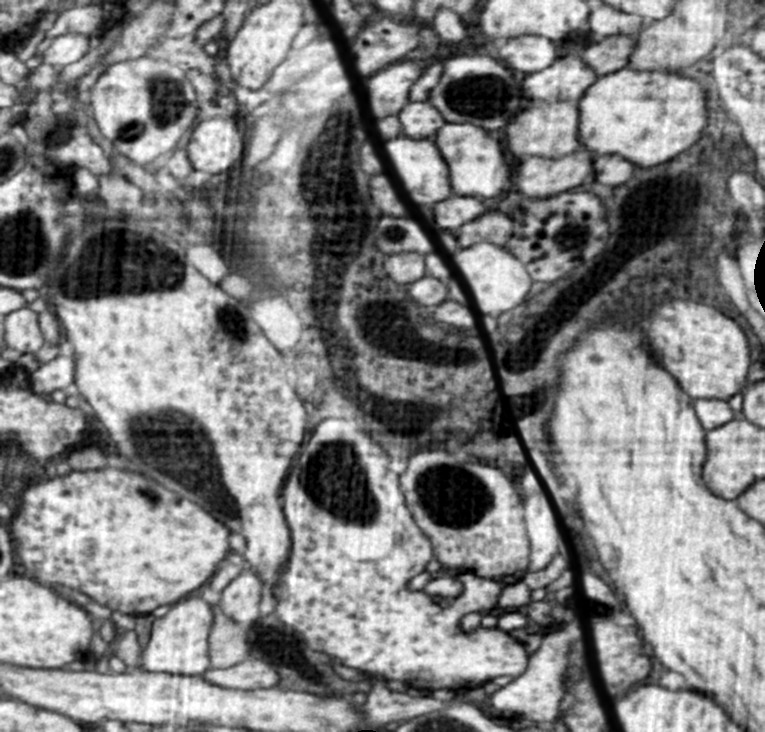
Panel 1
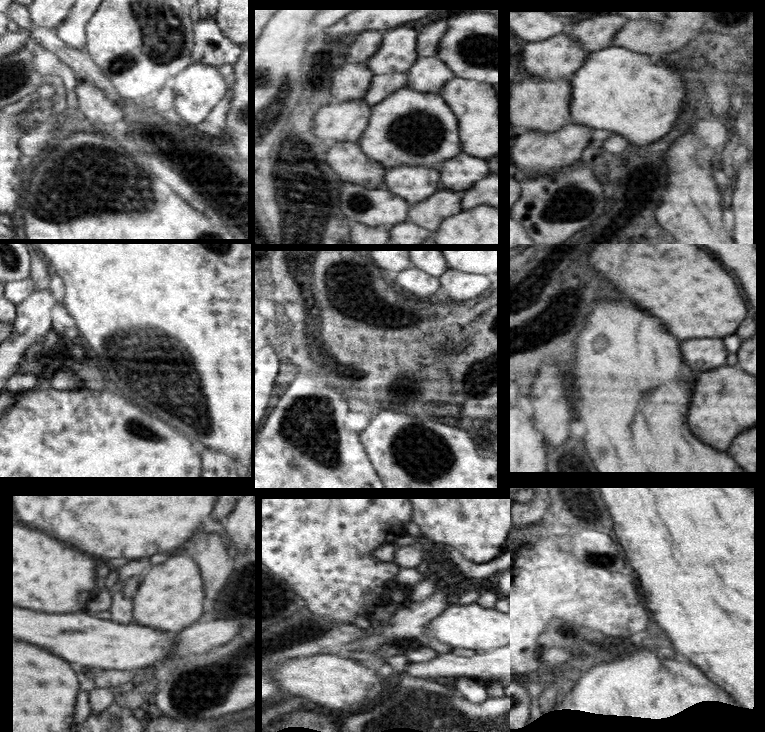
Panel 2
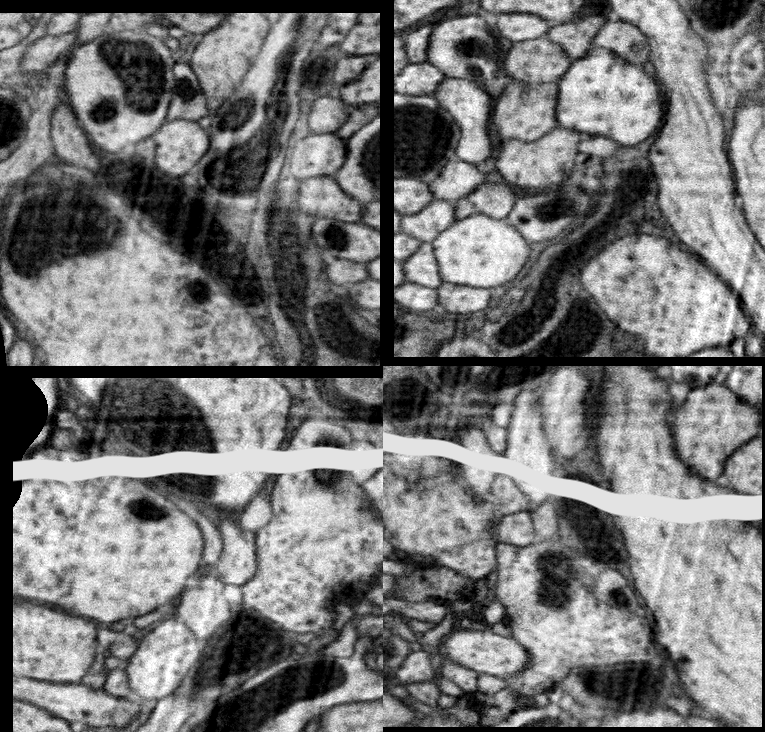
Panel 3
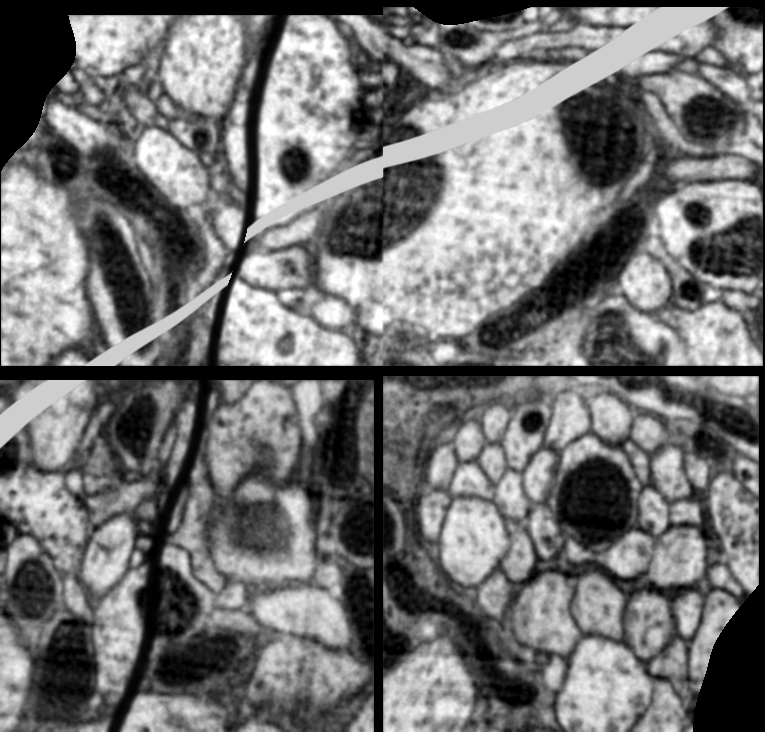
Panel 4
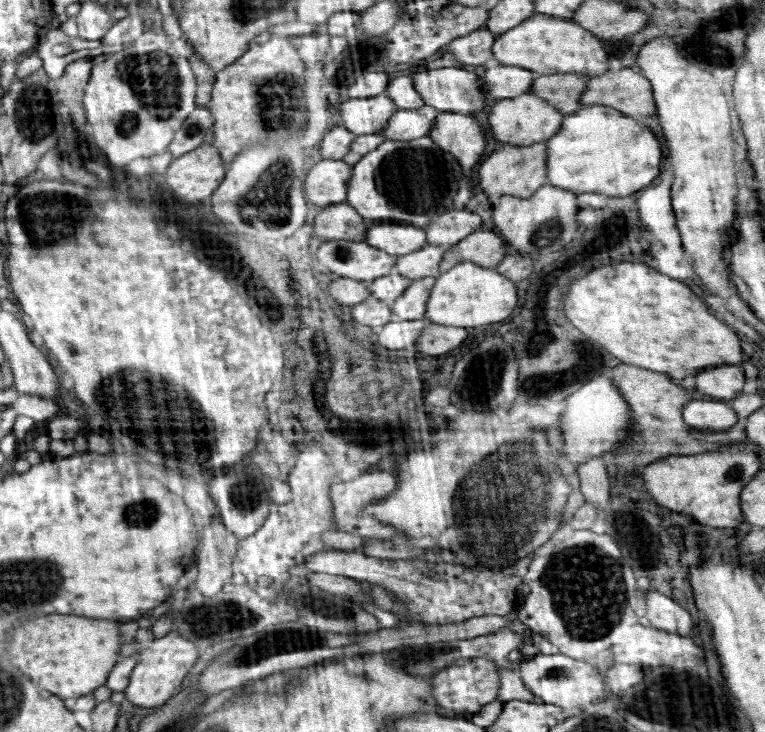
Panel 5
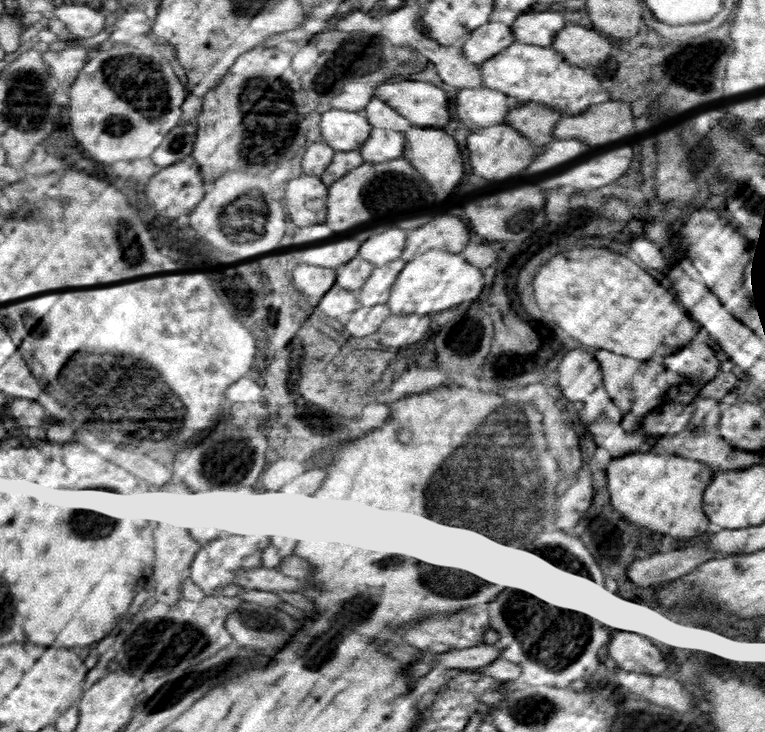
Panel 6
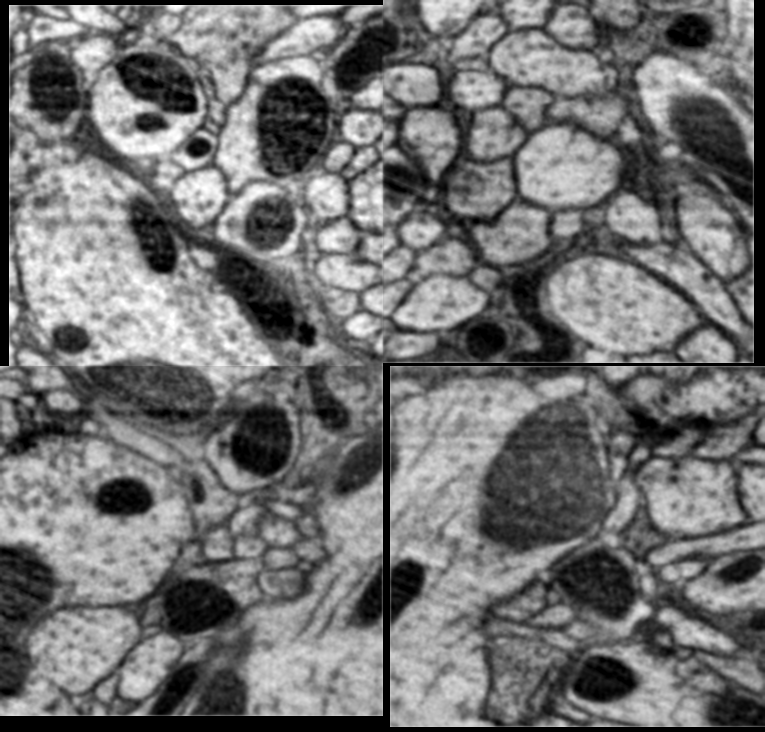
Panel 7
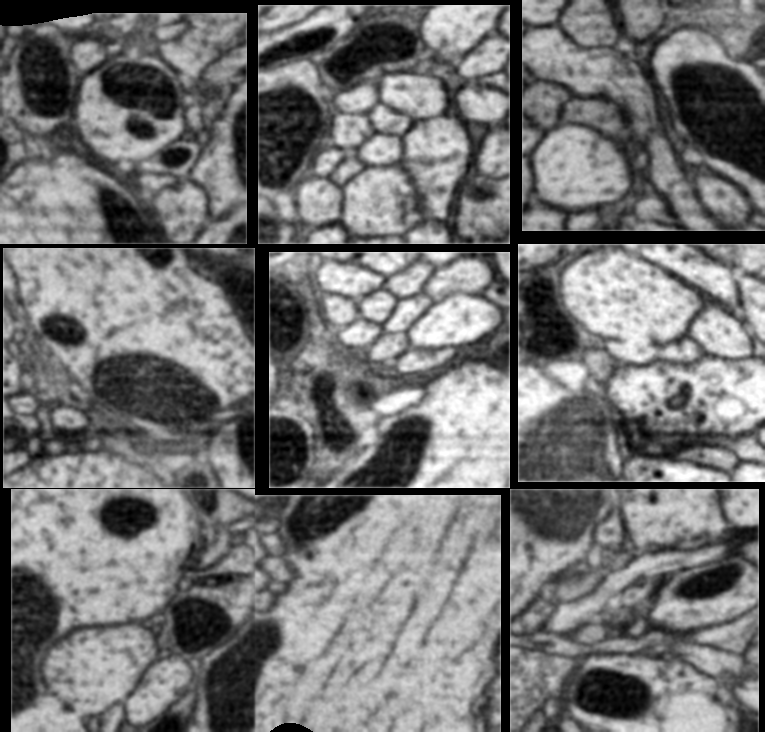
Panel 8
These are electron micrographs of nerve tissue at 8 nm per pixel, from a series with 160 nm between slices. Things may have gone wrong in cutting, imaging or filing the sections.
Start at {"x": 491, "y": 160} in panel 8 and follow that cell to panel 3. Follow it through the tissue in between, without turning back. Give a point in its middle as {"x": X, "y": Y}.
{"x": 539, "y": 61}

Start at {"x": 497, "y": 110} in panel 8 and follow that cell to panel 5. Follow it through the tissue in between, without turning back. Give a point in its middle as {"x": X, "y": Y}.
{"x": 501, "y": 81}

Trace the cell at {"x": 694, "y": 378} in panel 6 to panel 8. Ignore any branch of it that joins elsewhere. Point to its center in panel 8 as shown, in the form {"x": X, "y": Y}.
{"x": 720, "y": 334}

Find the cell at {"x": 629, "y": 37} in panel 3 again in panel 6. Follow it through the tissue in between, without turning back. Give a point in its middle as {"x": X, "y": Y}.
{"x": 611, "y": 127}

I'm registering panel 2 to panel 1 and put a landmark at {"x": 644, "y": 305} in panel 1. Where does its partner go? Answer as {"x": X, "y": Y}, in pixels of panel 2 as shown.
{"x": 647, "y": 244}

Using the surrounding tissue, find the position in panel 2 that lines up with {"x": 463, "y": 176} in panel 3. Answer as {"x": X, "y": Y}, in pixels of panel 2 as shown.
{"x": 462, "y": 173}

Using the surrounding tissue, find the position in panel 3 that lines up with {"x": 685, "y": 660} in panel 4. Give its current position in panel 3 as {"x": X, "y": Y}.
{"x": 558, "y": 32}

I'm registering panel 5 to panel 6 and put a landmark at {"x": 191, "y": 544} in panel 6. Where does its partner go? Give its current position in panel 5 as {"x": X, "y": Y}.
{"x": 230, "y": 525}

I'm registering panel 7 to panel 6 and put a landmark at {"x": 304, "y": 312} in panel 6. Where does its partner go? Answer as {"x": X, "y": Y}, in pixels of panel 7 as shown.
{"x": 340, "y": 328}

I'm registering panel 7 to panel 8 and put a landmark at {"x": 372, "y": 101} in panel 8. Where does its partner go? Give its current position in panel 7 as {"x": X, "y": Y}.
{"x": 379, "y": 101}

